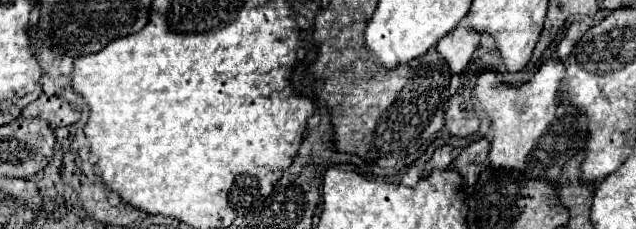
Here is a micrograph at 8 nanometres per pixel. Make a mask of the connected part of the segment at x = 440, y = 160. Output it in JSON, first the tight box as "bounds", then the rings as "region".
{"bounds":[424,147,454,175],"region":[[[440,147],[440,149],[436,149],[434,151],[434,155],[430,157],[430,161],[426,163],[426,169],[424,169],[424,175],[428,175],[430,171],[434,171],[434,169],[448,169],[450,167],[450,163],[452,163],[452,159],[454,159],[454,149],[452,147]]]}

